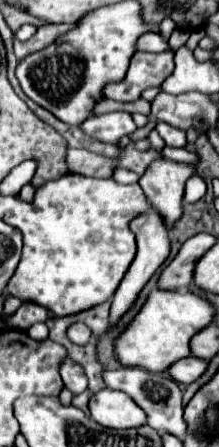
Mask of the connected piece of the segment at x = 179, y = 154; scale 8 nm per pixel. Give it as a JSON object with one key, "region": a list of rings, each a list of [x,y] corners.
{"region":[[[165,146],[161,150],[161,154],[165,158],[169,158],[169,160],[177,160],[177,162],[191,162],[193,164],[195,160],[199,160],[199,154],[187,150],[187,148],[171,148],[171,146]]]}

